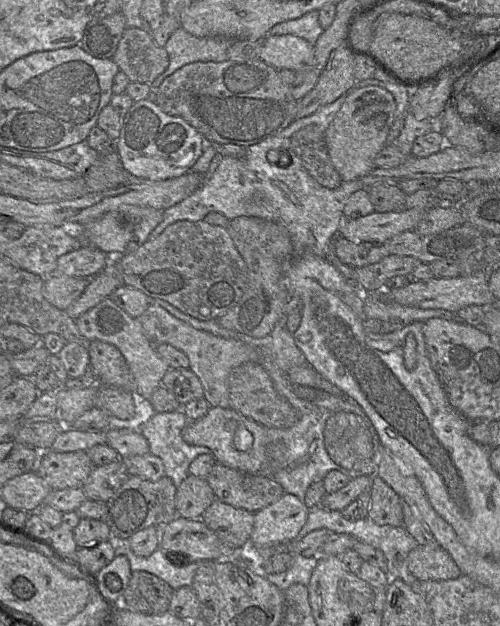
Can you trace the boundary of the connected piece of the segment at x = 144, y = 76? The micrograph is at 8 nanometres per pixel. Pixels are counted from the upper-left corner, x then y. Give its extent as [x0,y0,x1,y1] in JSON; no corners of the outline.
[112,27,169,84]

